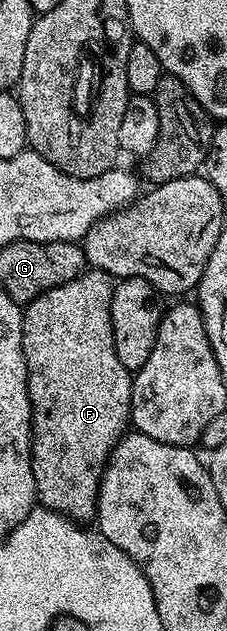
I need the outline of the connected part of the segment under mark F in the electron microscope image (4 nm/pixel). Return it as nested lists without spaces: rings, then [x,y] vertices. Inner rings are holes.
[[[86,270],[71,282],[55,286],[24,305],[21,317],[29,407],[33,410],[31,455],[37,499],[52,512],[74,522],[89,522],[96,517],[101,475],[109,465],[109,456],[131,424],[134,373],[129,372],[123,362],[119,362],[119,354],[115,354],[111,326],[114,287],[107,273]]]

